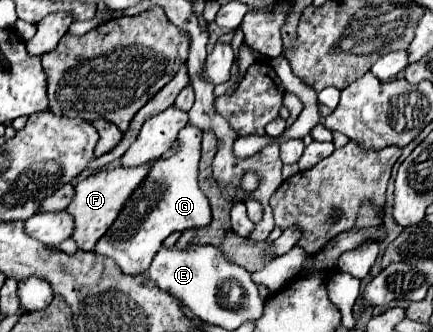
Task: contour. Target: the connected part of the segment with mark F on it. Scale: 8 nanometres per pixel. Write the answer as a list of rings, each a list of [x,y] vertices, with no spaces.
[[[145,163],[139,167],[115,167],[111,171],[99,171],[99,173],[93,173],[91,177],[87,177],[75,185],[75,195],[73,195],[73,199],[65,211],[75,221],[73,239],[75,239],[79,249],[93,251],[95,243],[103,237],[103,233],[109,229],[109,225],[117,219],[127,197],[135,191],[135,187],[149,173],[149,165],[151,163]]]

